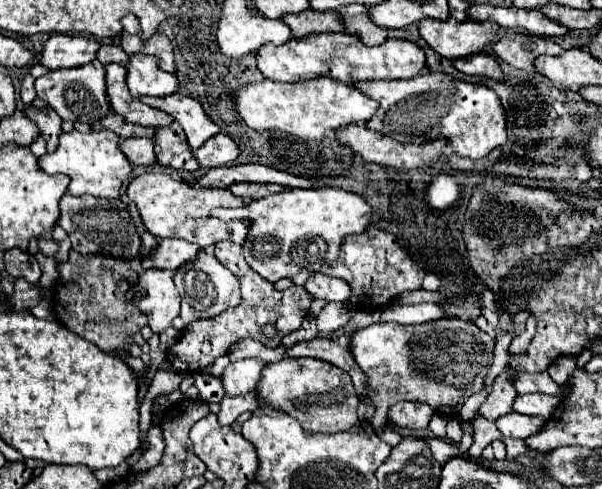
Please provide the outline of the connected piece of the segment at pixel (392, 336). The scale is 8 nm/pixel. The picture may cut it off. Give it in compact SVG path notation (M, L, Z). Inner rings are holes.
M393 303L383 309L381 321L397 323L373 323L351 335L351 351L359 367L367 371L371 387L369 397L377 405L377 411L371 417L373 429L381 429L387 425L387 409L399 401L419 401L431 405L435 413L457 415L471 395L483 391L489 369L493 365L495 349L495 339L489 333L481 331L487 329L485 317L479 317L475 323L441 317L441 309L433 303L421 303L411 307Z

